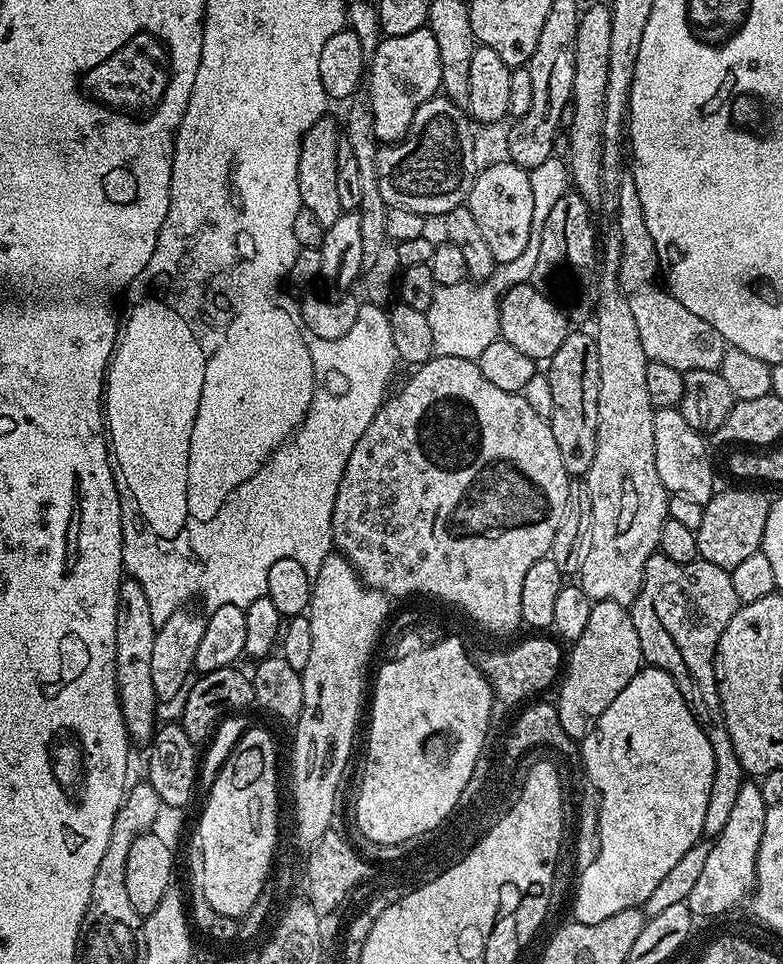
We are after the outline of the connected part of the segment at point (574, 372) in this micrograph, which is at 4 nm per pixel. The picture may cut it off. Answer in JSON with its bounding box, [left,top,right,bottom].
[546,331,598,477]

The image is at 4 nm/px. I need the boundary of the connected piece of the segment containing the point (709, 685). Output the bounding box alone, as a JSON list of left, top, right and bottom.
[630,554,746,838]

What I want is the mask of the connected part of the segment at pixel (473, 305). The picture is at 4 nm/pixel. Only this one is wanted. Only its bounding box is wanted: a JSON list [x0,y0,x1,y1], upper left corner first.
[430,155,570,361]

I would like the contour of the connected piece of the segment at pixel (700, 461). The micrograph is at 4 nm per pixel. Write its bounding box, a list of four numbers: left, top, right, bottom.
[654,408,717,505]

